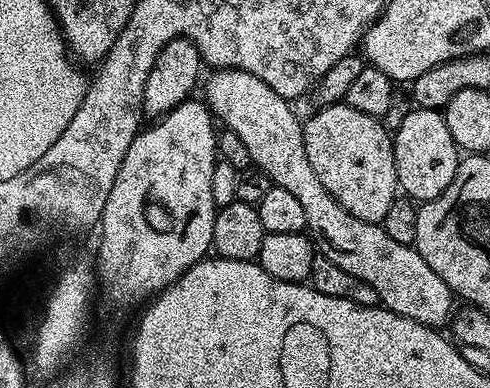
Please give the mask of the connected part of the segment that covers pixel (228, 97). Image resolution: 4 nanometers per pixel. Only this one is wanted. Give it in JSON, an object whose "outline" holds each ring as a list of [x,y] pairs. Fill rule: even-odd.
{"outline":[[[215,69],[210,74],[205,79],[205,102],[212,116],[224,128],[241,137],[242,144],[249,149],[252,164],[261,168],[274,186],[289,189],[289,193],[297,197],[301,210],[305,212],[306,234],[315,244],[318,254],[333,261],[333,265],[341,265],[345,273],[353,273],[353,277],[373,285],[380,304],[387,310],[426,327],[442,328],[442,323],[444,326],[453,315],[453,296],[445,281],[441,281],[441,277],[425,265],[421,253],[417,253],[414,246],[393,241],[380,224],[353,217],[353,213],[346,211],[325,190],[309,157],[305,157],[303,123],[295,116],[291,108],[294,106],[273,93],[261,77],[253,77],[253,73]]]}

